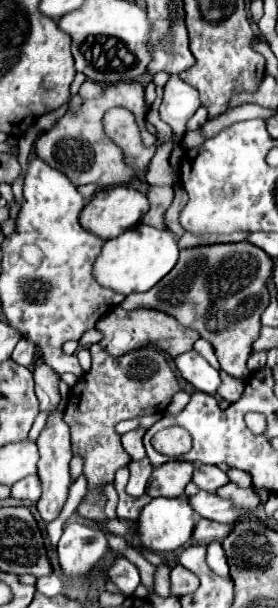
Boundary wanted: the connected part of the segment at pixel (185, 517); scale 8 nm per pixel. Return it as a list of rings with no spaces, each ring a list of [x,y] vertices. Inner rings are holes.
[[[180,496],[180,498],[154,498],[150,504],[146,504],[140,510],[138,538],[140,538],[142,548],[152,550],[156,554],[174,552],[174,550],[182,548],[192,538],[194,524],[196,524],[196,512],[188,504],[186,496]]]

